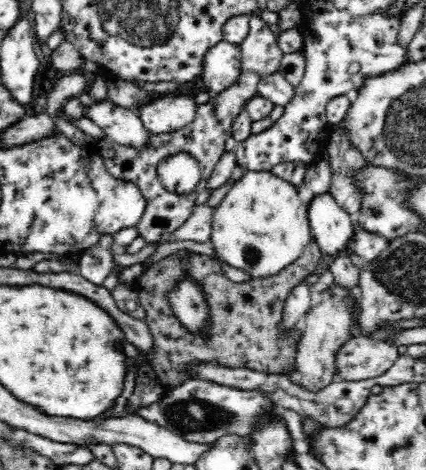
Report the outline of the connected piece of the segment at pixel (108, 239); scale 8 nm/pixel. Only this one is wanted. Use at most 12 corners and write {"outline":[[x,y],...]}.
{"outline":[[111,235],[79,254],[79,274],[101,286],[119,251]]}

